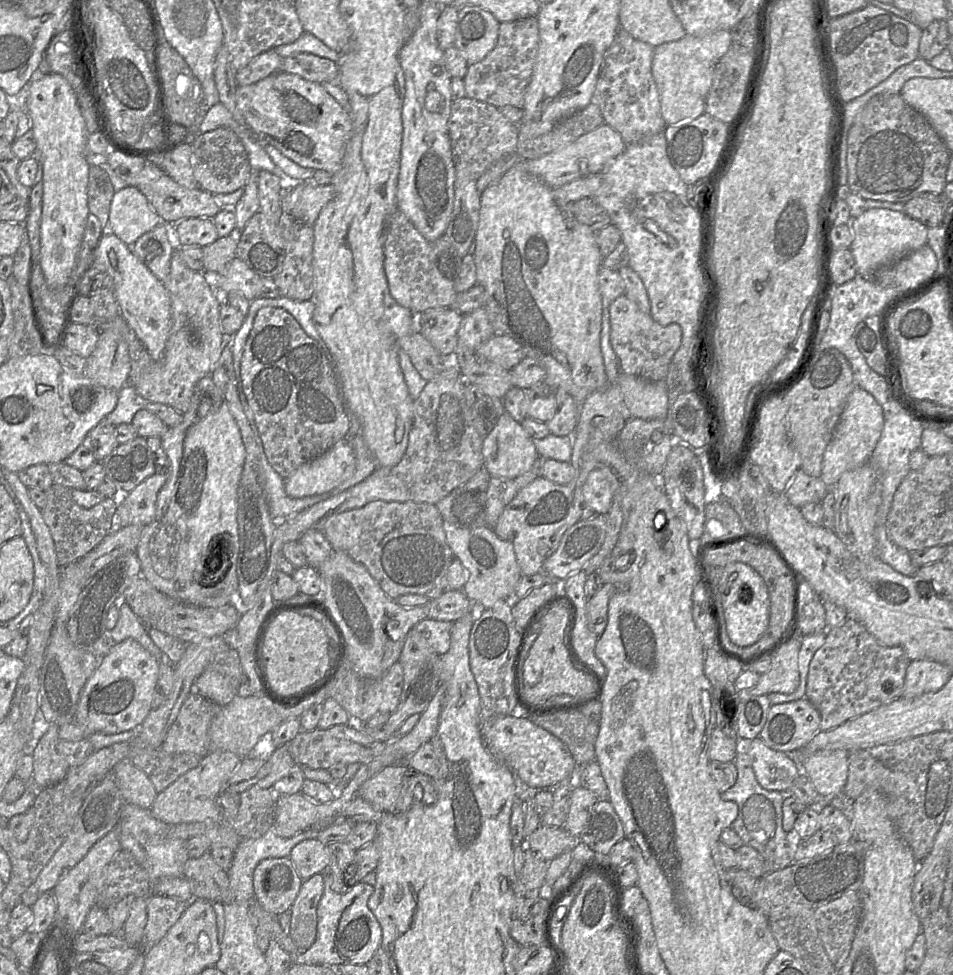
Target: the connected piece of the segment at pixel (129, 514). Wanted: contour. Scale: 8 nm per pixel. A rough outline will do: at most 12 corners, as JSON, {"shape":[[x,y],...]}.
{"shape":[[168,473],[131,491],[113,516],[113,529],[146,526]]}

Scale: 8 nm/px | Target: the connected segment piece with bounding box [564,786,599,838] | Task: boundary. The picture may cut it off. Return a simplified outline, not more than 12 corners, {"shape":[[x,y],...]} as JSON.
{"shape":[[576,786],[564,828],[579,837],[598,801]]}

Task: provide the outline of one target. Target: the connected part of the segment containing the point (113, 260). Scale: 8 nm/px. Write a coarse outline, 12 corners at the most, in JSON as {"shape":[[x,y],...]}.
{"shape":[[108,230],[92,266],[121,316],[160,360],[171,329],[163,282]]}

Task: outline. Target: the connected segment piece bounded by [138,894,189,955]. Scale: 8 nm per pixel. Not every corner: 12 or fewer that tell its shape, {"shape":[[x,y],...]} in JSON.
{"shape":[[151,894],[139,951],[145,954],[179,920],[189,903]]}

